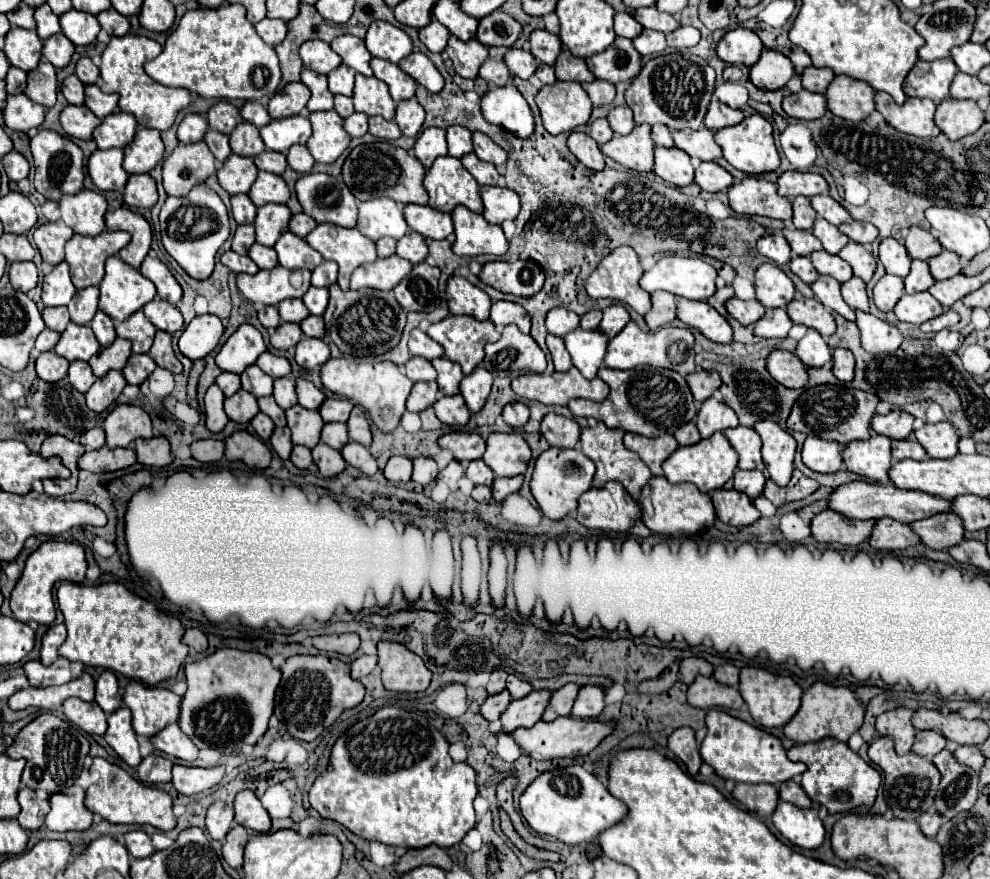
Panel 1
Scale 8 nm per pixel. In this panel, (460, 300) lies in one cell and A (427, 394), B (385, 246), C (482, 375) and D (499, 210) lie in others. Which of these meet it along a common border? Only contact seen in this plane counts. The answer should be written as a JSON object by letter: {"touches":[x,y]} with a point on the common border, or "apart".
{"A":"apart","B":"apart","C":"apart","D":"apart"}

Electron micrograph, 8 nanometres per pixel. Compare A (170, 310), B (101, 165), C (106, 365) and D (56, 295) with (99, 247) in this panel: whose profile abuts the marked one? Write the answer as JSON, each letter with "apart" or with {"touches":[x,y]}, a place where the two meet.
{"A":"apart","B":"apart","C":"apart","D":{"touches":[70,275]}}

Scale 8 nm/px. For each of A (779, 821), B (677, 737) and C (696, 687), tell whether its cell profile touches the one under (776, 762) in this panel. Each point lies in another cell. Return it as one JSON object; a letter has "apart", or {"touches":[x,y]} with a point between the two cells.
{"A":"apart","B":{"touches":[700,754]},"C":{"touches":[717,707]}}

